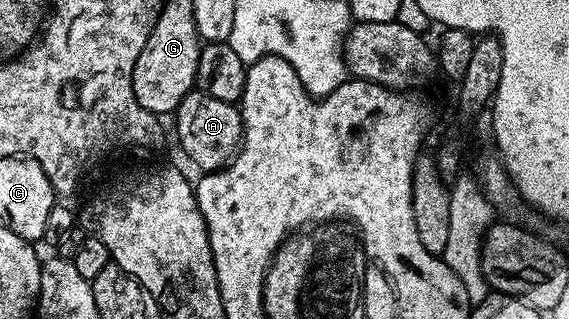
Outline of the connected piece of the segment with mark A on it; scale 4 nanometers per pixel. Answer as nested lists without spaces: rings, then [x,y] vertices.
[[[193,89],[177,105],[175,119],[176,139],[185,157],[197,167],[197,172],[211,173],[232,162],[244,134],[244,123],[240,120],[237,104],[218,101],[218,97],[210,97],[202,90]]]

